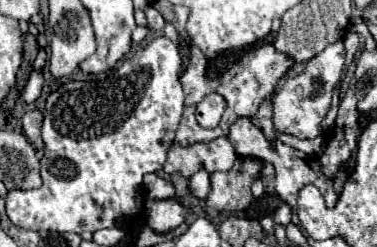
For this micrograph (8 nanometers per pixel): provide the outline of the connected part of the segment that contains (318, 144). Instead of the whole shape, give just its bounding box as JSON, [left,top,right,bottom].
[277,134,325,156]

